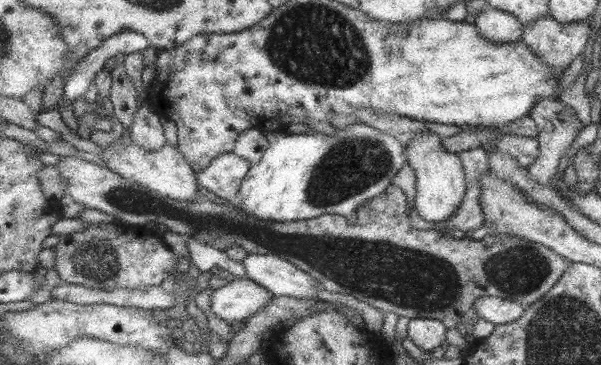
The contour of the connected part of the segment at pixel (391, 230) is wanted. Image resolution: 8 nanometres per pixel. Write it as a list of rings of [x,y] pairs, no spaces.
[[[67,155],[58,161],[60,176],[68,184],[67,194],[86,208],[112,214],[122,223],[144,225],[146,222],[164,224],[167,230],[195,237],[200,242],[211,244],[212,240],[231,242],[240,245],[249,253],[274,254],[295,264],[300,270],[311,274],[322,288],[338,294],[351,294],[354,298],[371,304],[382,312],[395,312],[398,316],[409,319],[431,319],[442,322],[446,330],[456,327],[460,316],[470,308],[473,302],[483,296],[498,297],[502,300],[514,300],[526,308],[541,299],[544,293],[561,278],[568,266],[564,257],[558,256],[553,249],[516,236],[493,233],[482,240],[470,240],[467,237],[454,239],[436,230],[410,230],[406,212],[406,198],[398,186],[390,186],[386,193],[362,203],[353,217],[325,214],[308,220],[278,222],[262,220],[245,215],[234,203],[216,204],[208,198],[198,195],[197,199],[176,200],[162,196],[126,180],[118,172],[106,166],[99,166],[93,161]]]

